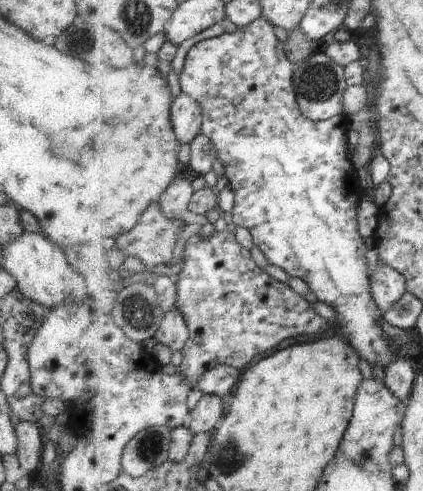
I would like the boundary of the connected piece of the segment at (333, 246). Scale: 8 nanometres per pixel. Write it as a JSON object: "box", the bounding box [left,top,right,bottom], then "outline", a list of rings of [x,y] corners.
{"box":[179,17,397,368],"outline":[[[260,17],[245,27],[239,27],[234,33],[224,33],[220,37],[209,38],[194,45],[186,57],[182,75],[179,75],[181,92],[190,95],[200,107],[202,107],[202,128],[201,134],[206,135],[218,151],[218,156],[225,167],[225,176],[228,185],[235,192],[235,204],[231,211],[233,223],[236,226],[247,228],[253,237],[253,244],[263,252],[264,256],[273,264],[283,270],[289,277],[295,277],[305,282],[310,291],[314,293],[320,302],[333,306],[333,311],[337,313],[335,323],[338,324],[343,332],[344,339],[353,345],[358,351],[361,359],[366,359],[370,365],[381,365],[382,368],[388,367],[397,357],[396,348],[392,346],[389,338],[385,338],[382,325],[378,321],[382,318],[382,312],[378,309],[377,301],[374,300],[371,291],[371,280],[369,273],[369,243],[360,235],[358,231],[358,205],[360,205],[363,188],[359,177],[359,170],[356,170],[351,161],[350,151],[346,150],[344,143],[348,139],[347,114],[340,113],[336,117],[324,121],[311,120],[298,104],[297,92],[294,88],[295,65],[289,61],[286,55],[285,43],[278,40],[272,24],[264,17]]]}

